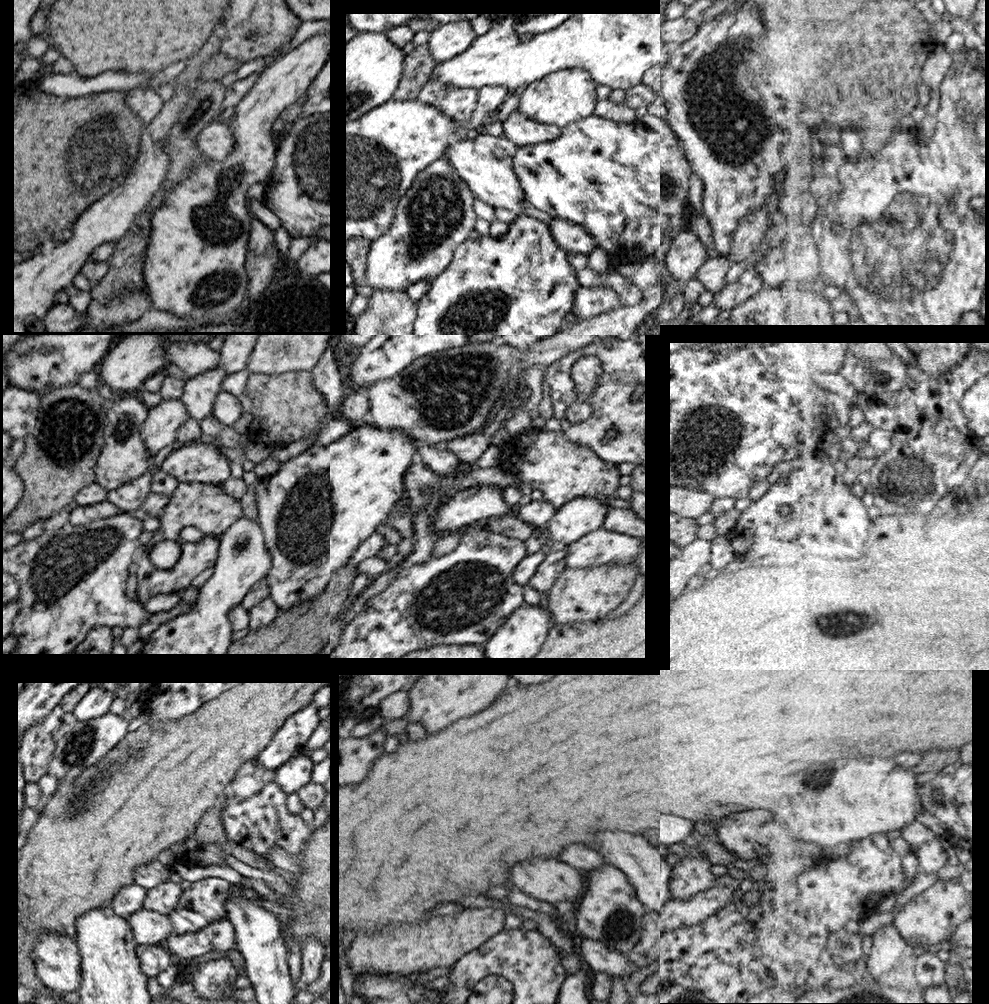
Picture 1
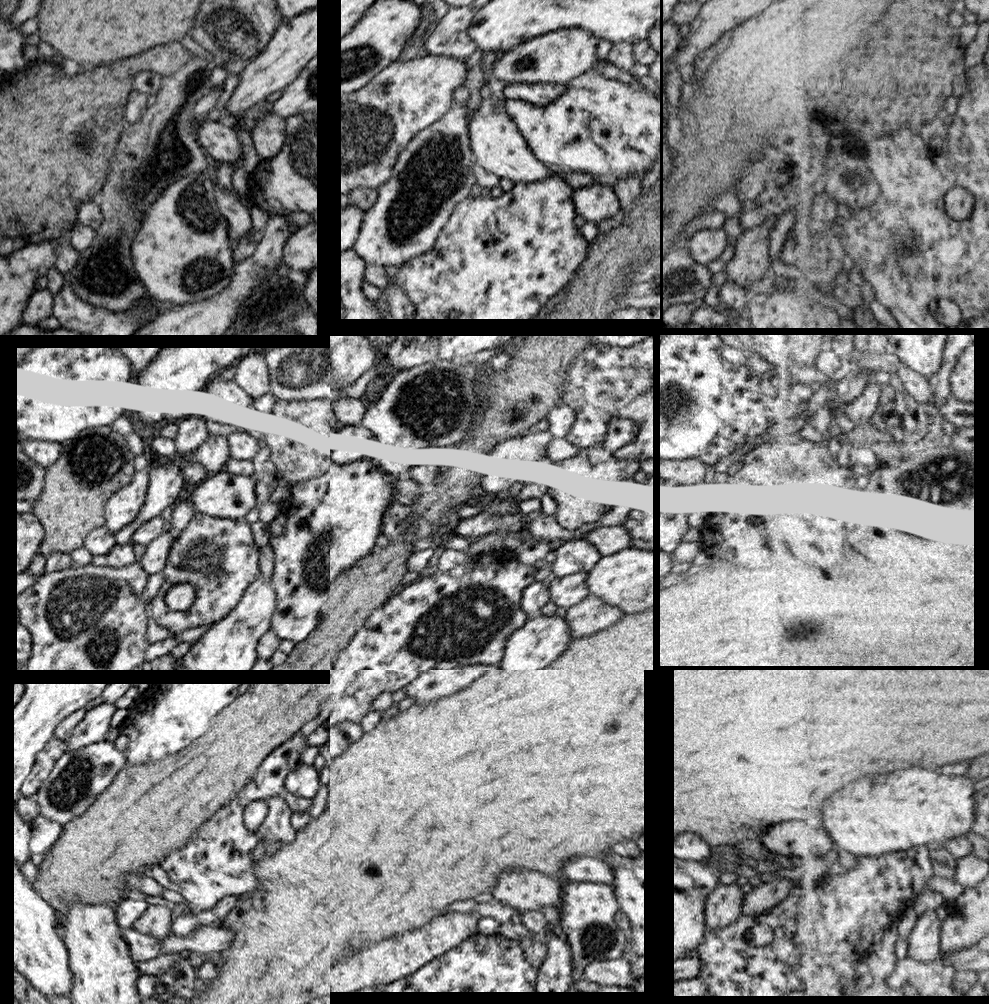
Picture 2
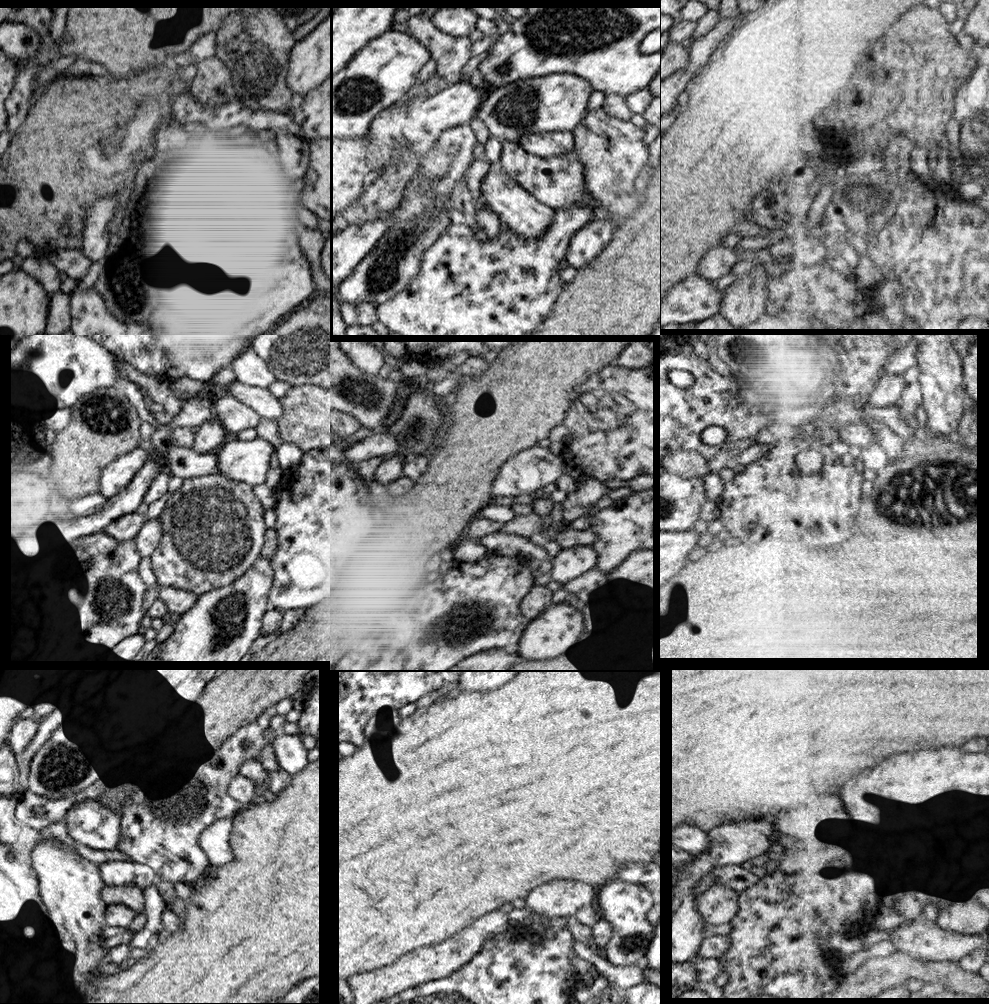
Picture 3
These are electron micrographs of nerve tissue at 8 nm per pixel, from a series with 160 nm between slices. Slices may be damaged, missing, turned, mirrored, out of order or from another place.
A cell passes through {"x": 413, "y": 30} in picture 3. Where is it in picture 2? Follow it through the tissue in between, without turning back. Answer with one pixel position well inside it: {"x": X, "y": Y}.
{"x": 450, "y": 38}

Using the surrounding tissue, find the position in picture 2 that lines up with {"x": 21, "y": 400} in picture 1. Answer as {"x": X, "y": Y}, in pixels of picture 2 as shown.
{"x": 32, "y": 442}

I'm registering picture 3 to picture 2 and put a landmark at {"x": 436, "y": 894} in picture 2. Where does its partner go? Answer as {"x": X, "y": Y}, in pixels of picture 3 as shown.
{"x": 464, "y": 892}

